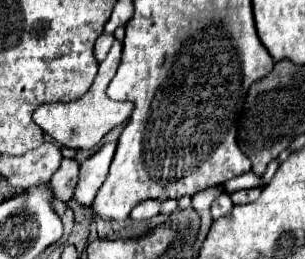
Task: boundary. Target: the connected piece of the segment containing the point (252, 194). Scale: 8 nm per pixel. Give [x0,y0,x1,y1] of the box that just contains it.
[231,189,259,203]

